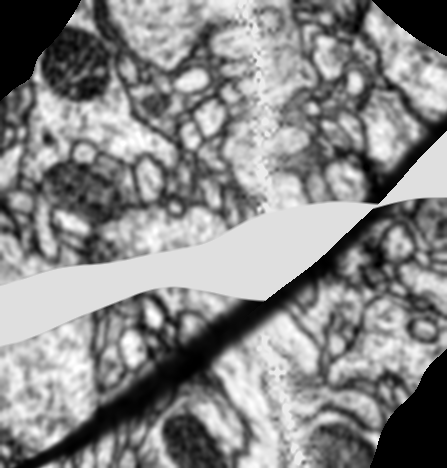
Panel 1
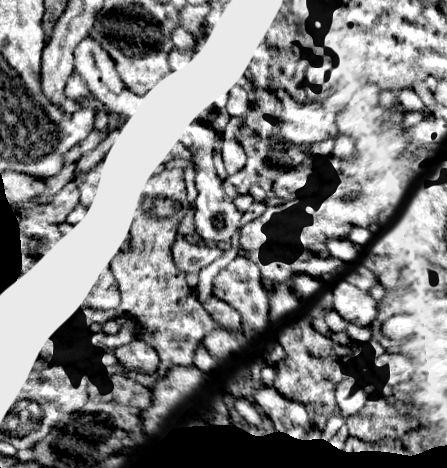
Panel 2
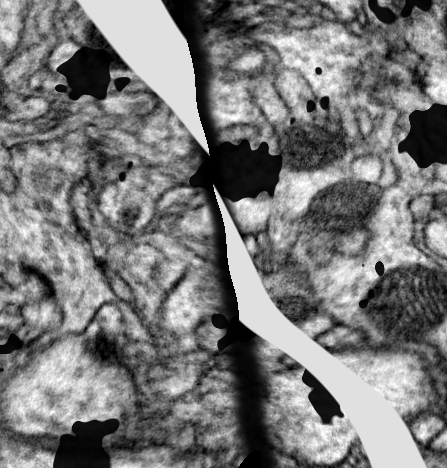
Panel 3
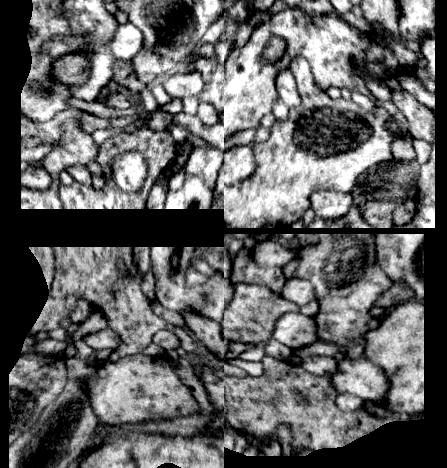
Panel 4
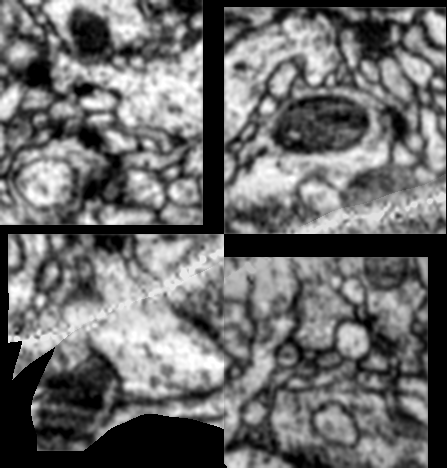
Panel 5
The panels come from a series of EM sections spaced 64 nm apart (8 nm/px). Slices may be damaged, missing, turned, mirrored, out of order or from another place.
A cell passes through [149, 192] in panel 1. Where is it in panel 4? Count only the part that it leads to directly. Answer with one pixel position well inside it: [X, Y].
[333, 205]

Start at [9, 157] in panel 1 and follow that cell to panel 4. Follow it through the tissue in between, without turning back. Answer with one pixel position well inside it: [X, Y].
[420, 116]

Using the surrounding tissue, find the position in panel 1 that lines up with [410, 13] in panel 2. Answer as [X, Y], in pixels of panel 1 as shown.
[9, 407]

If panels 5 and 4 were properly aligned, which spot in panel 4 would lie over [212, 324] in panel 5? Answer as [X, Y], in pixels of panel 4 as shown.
[175, 367]

